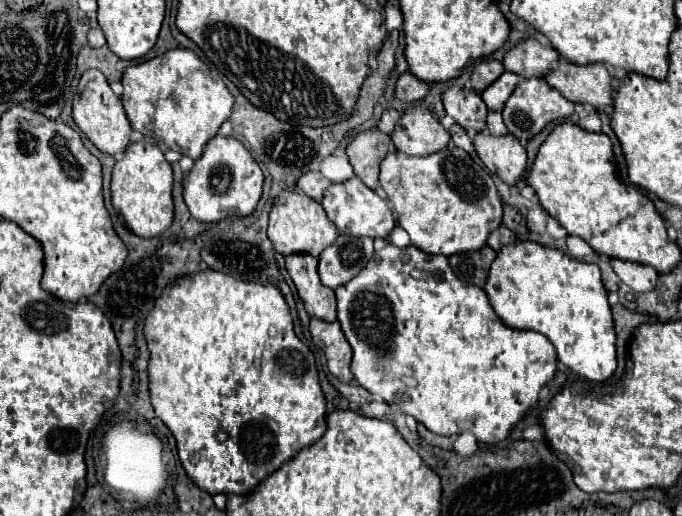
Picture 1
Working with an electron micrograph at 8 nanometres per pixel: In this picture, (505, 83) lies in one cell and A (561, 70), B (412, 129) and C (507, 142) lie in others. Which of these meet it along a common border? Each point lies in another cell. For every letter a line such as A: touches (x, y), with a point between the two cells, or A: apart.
A: apart
B: apart
C: apart

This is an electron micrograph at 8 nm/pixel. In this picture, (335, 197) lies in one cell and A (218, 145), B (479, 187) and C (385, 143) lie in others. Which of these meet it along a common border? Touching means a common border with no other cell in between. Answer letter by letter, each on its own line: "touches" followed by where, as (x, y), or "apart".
A: apart
B: touches (392, 211)
C: touches (364, 182)

